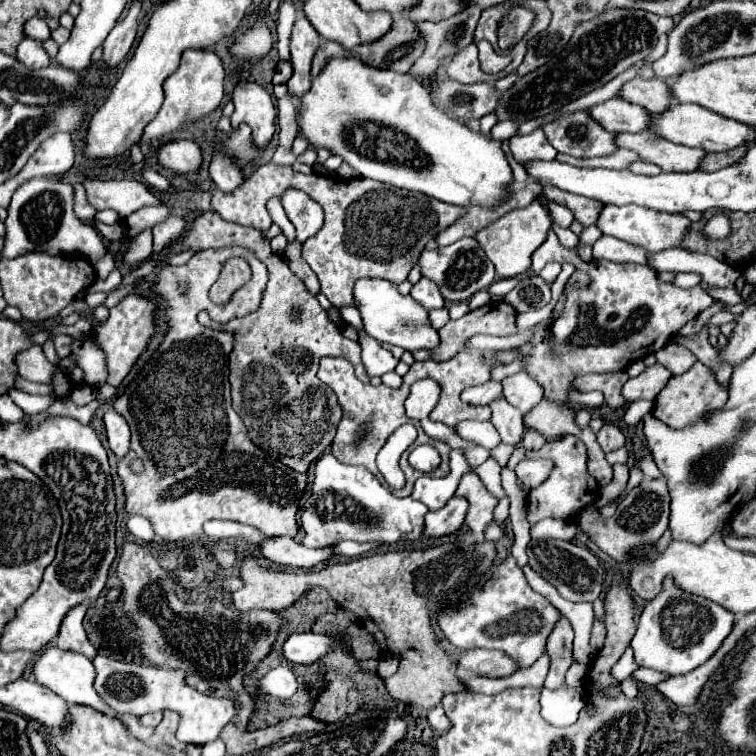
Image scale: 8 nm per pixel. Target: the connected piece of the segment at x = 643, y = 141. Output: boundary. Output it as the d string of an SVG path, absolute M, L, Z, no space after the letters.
M642 131L638 135L618 135L616 143L618 147L636 151L642 161L656 163L658 167L662 167L662 171L695 171L706 155L702 149L672 143L656 135L654 131Z

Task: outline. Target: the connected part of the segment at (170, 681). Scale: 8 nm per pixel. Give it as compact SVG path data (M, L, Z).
M98 655L94 661L96 667L96 681L94 687L106 699L110 707L118 713L132 713L132 715L146 715L152 711L164 711L170 709L180 715L180 731L178 739L182 743L192 745L206 745L214 739L218 739L220 731L232 721L232 717L238 713L240 705L232 699L216 699L198 693L184 681L184 673L178 669L164 669L164 667L152 667L152 665L136 665L136 663L122 663L118 659L110 659L104 655Z

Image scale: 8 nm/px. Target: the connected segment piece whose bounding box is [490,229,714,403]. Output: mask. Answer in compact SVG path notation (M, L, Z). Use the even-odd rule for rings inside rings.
M552 229L546 243L542 243L542 247L538 247L538 251L532 255L532 271L539 274L550 261L572 263L576 271L584 271L588 275L590 283L582 289L570 287L566 291L564 311L550 327L554 345L548 345L546 341L538 343L524 359L492 369L490 379L502 381L514 371L530 371L530 375L542 383L544 395L554 401L568 403L568 389L574 389L572 379L576 375L620 371L630 363L660 351L688 321L696 319L714 303L714 299L700 285L682 289L674 283L662 283L658 281L656 271L650 267L636 263L614 263L608 259L592 259L586 263L578 253L574 253L574 249L562 247Z

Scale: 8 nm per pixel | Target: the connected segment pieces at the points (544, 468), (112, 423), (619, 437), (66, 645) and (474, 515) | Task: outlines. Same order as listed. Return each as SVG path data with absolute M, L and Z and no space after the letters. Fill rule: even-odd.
M524 459L516 465L516 475L518 481L522 483L522 491L530 493L532 489L536 489L542 481L546 481L546 477L552 471L552 463L548 459Z
M106 411L104 413L104 423L106 423L106 435L110 449L116 453L116 457L124 457L130 447L130 427L122 415L116 411Z
M604 425L596 433L596 441L600 443L604 453L610 453L610 451L616 451L616 449L624 447L624 435L616 425Z
M88 605L76 607L74 611L70 611L70 615L66 615L66 619L64 619L64 623L60 627L60 633L58 633L54 643L62 651L76 651L76 653L86 655L88 659L94 659L98 651L90 645L90 641L86 637L86 631L82 627L82 619L84 619L86 607Z
M466 473L462 477L454 497L464 497L470 503L464 523L472 529L476 541L482 541L484 527L492 521L492 511L498 499L492 493L488 493L488 489L482 485L482 481L474 473Z

